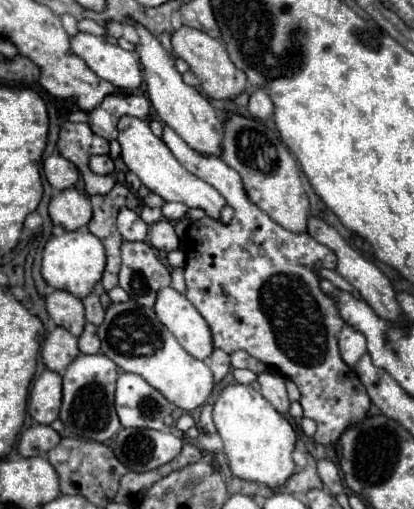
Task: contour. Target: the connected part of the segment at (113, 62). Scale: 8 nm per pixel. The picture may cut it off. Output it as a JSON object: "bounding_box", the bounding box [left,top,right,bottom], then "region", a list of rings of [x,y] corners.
{"bounding_box":[72,34,142,90],"region":[[[84,34],[72,38],[72,52],[80,56],[88,68],[118,90],[136,90],[142,84],[142,72],[134,52],[122,50],[100,36]]]}

